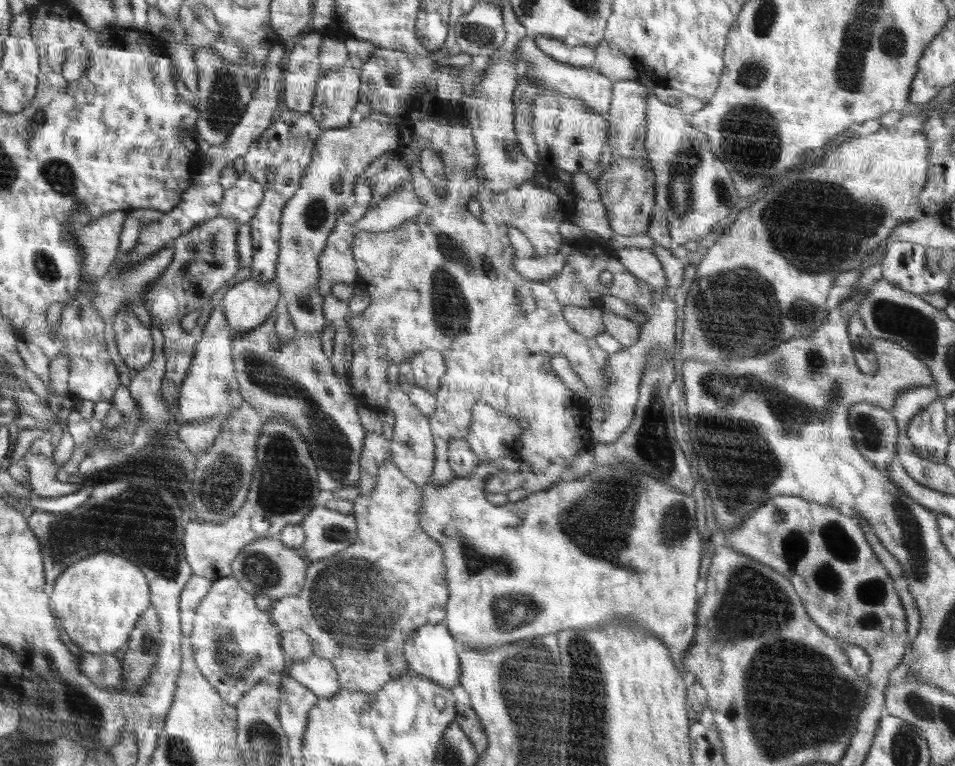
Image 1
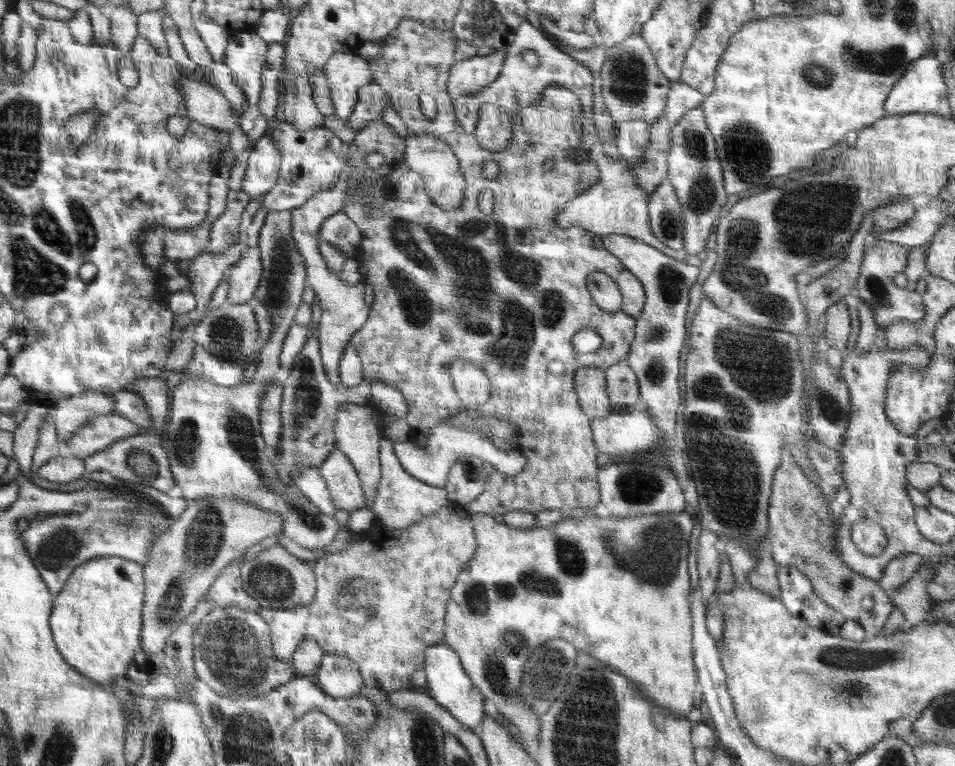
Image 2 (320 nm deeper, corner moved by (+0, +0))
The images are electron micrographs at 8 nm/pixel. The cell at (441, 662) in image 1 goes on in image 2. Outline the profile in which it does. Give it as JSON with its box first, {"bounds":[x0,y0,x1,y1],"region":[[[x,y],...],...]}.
{"bounds":[423,642,484,731],"region":[[[445,642],[429,646],[425,651],[425,675],[428,677],[428,683],[423,689],[429,696],[446,708],[462,726],[477,731],[476,726],[480,726],[484,719],[483,694],[478,687],[474,688],[475,684],[465,671],[461,657],[457,655],[455,649]]]}

